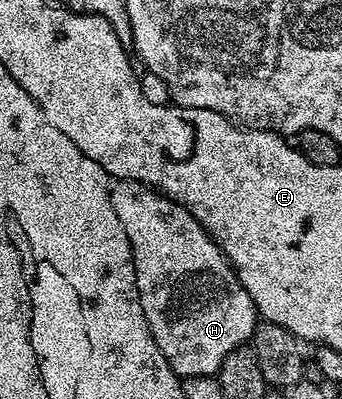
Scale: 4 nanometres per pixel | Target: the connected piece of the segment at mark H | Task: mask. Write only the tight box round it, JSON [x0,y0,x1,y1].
[111,180,257,379]

